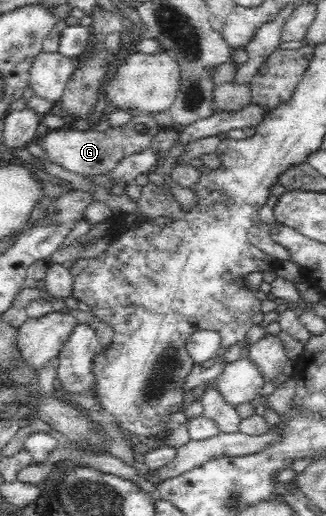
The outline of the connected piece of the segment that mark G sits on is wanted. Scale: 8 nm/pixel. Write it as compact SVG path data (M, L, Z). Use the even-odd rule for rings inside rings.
M138 112L134 113L127 123L117 127L111 126L104 131L94 129L75 131L71 127L51 129L46 134L38 137L38 145L46 152L46 158L56 163L56 165L60 165L68 171L91 177L96 174L108 174L118 165L121 159L132 154L148 151L151 148L152 139L162 131L160 128L161 126L153 116ZM138 123L144 123L150 131L146 134L136 132L134 125L138 125Z

